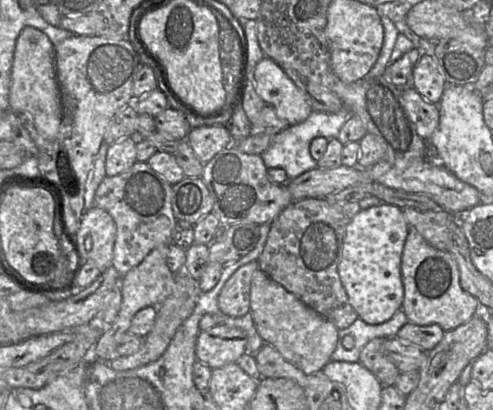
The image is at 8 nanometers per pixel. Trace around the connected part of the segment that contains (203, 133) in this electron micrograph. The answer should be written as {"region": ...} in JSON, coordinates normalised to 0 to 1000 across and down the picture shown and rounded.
{"region":[[[458,302],[404,307],[383,317],[377,344],[402,390],[418,400],[448,366],[469,356],[471,332]]]}

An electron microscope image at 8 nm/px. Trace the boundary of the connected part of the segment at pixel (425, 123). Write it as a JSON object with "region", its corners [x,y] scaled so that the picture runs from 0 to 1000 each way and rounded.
{"region":[[[842,215],[815,217],[815,244],[848,329],[870,341],[890,305],[888,256],[866,246]]]}

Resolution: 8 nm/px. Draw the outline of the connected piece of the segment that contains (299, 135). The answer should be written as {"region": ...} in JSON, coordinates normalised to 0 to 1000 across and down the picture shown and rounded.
{"region":[[[700,263],[682,276],[663,276],[635,268],[627,285],[613,300],[588,307],[554,332],[546,361],[529,376],[538,405],[548,410],[570,410],[586,437],[596,437],[611,424],[643,410],[643,393],[627,371],[631,344],[645,334],[682,339],[690,315],[702,298],[712,273]]]}

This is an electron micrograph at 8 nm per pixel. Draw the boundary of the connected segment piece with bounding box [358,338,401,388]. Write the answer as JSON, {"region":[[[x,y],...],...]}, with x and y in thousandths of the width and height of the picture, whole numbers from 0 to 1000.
{"region":[[[759,824],[732,854],[728,885],[753,905],[781,944],[799,941],[813,912],[807,898],[777,861],[777,841],[787,824]]]}

